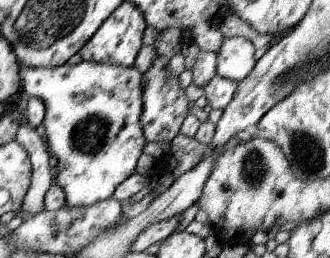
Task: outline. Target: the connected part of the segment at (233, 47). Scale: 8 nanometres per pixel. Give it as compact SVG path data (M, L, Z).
M245 37L223 38L217 50L217 72L219 76L241 82L255 68L255 46Z

